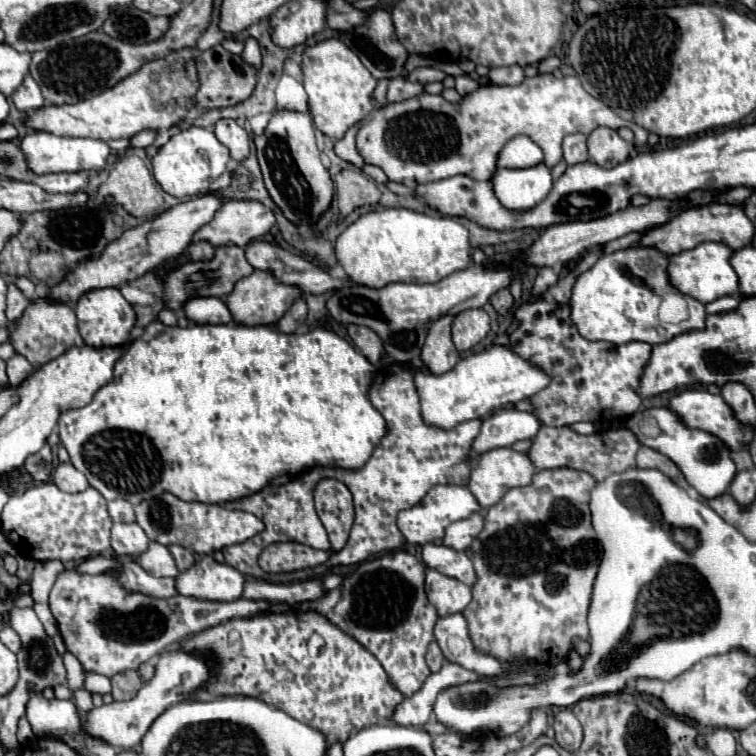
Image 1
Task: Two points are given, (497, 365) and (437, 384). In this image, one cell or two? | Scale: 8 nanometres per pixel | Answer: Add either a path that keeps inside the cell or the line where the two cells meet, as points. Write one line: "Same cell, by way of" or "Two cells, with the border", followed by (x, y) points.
Same cell, by way of (463, 390)

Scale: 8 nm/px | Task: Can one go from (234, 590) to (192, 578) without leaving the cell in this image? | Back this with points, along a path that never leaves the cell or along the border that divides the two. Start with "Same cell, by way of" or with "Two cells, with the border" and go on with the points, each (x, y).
Same cell, by way of (202, 592)

